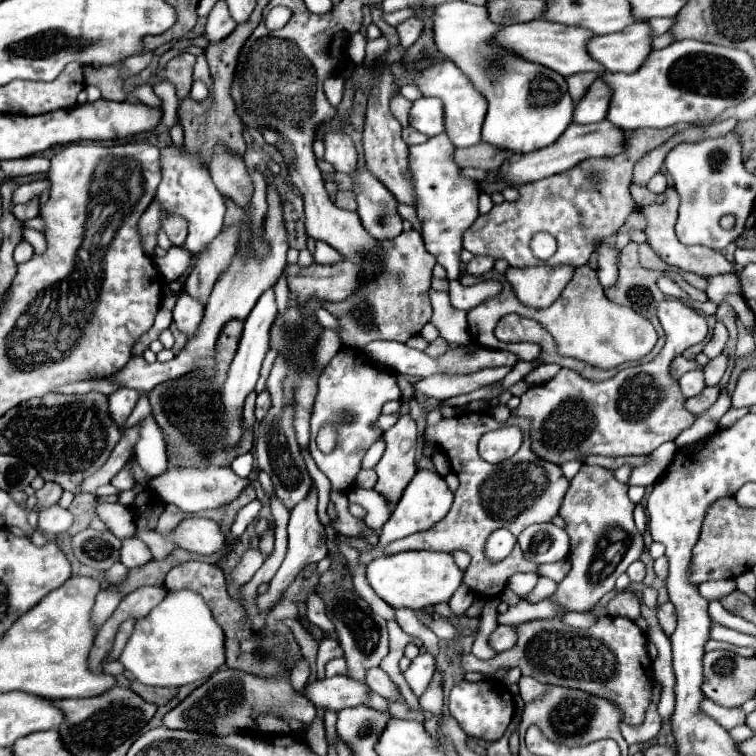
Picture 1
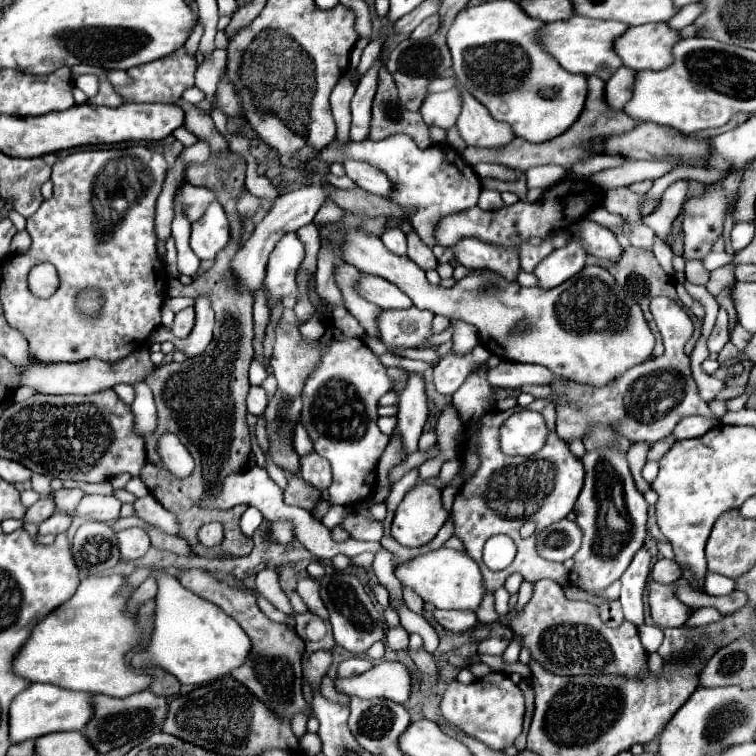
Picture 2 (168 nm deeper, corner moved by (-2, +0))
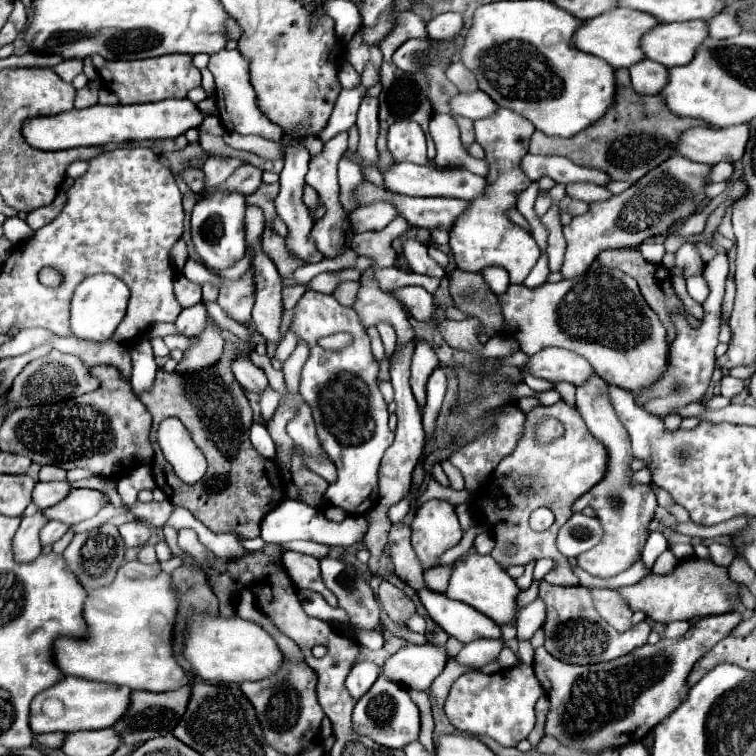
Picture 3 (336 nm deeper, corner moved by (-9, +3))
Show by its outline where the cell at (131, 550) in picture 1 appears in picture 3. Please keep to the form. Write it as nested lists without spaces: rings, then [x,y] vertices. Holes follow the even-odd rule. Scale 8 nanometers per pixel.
[[[132,520],[132,522],[126,522],[120,526],[120,534],[122,534],[128,548],[140,548],[150,538],[150,526],[146,522]]]

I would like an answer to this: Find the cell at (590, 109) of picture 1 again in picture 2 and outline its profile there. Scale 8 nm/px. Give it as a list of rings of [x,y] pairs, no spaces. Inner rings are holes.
[[[619,67],[611,79],[607,79],[605,83],[605,103],[609,109],[623,109],[623,105],[627,103],[627,99],[631,99],[631,83],[633,83],[635,71],[627,69],[627,67]]]

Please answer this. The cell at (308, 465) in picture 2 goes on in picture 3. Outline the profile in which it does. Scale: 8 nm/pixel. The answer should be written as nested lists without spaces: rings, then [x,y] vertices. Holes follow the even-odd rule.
[[[302,402],[298,406],[298,414],[294,416],[294,420],[288,424],[288,432],[292,436],[292,440],[302,446],[308,454],[314,454],[314,456],[324,456],[326,454],[322,452],[322,446],[318,444],[318,436],[316,436],[316,428],[314,428],[314,418],[312,418],[312,412],[310,412],[310,406],[306,402]]]

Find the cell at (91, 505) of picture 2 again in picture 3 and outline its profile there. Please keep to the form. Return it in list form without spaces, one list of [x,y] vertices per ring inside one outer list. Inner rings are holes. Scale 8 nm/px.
[[[72,488],[64,500],[54,504],[52,508],[42,510],[42,514],[48,520],[58,520],[68,526],[74,526],[82,520],[96,516],[102,508],[104,508],[104,502],[102,502],[102,494],[98,490]]]

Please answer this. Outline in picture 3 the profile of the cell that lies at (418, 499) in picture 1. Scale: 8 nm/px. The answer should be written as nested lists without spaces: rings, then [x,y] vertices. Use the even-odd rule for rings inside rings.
[[[428,500],[422,504],[410,528],[412,548],[424,570],[438,566],[440,556],[454,548],[464,536],[454,506],[444,500]]]

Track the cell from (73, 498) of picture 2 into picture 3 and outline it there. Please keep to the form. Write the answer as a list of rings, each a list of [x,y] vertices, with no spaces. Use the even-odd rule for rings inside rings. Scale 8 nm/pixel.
[[[38,482],[32,492],[32,502],[38,506],[38,510],[44,510],[52,504],[58,504],[66,492],[70,492],[68,482]]]

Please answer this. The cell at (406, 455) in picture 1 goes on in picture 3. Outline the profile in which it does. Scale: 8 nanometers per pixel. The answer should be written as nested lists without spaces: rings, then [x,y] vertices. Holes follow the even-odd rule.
[[[418,338],[414,342],[414,354],[412,354],[412,364],[410,364],[410,386],[418,404],[426,402],[426,376],[430,376],[430,372],[436,366],[438,366],[438,356],[432,344]]]

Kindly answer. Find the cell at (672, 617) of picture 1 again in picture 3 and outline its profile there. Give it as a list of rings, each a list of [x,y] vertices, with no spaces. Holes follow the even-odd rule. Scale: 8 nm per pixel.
[[[690,556],[678,562],[678,566],[670,574],[648,574],[642,582],[634,586],[616,588],[616,592],[624,598],[632,612],[644,612],[648,618],[660,624],[670,624],[676,620],[694,620],[712,614],[732,612],[740,598],[740,584],[728,576],[728,568],[716,566],[708,558]],[[732,596],[736,600],[732,600]]]

